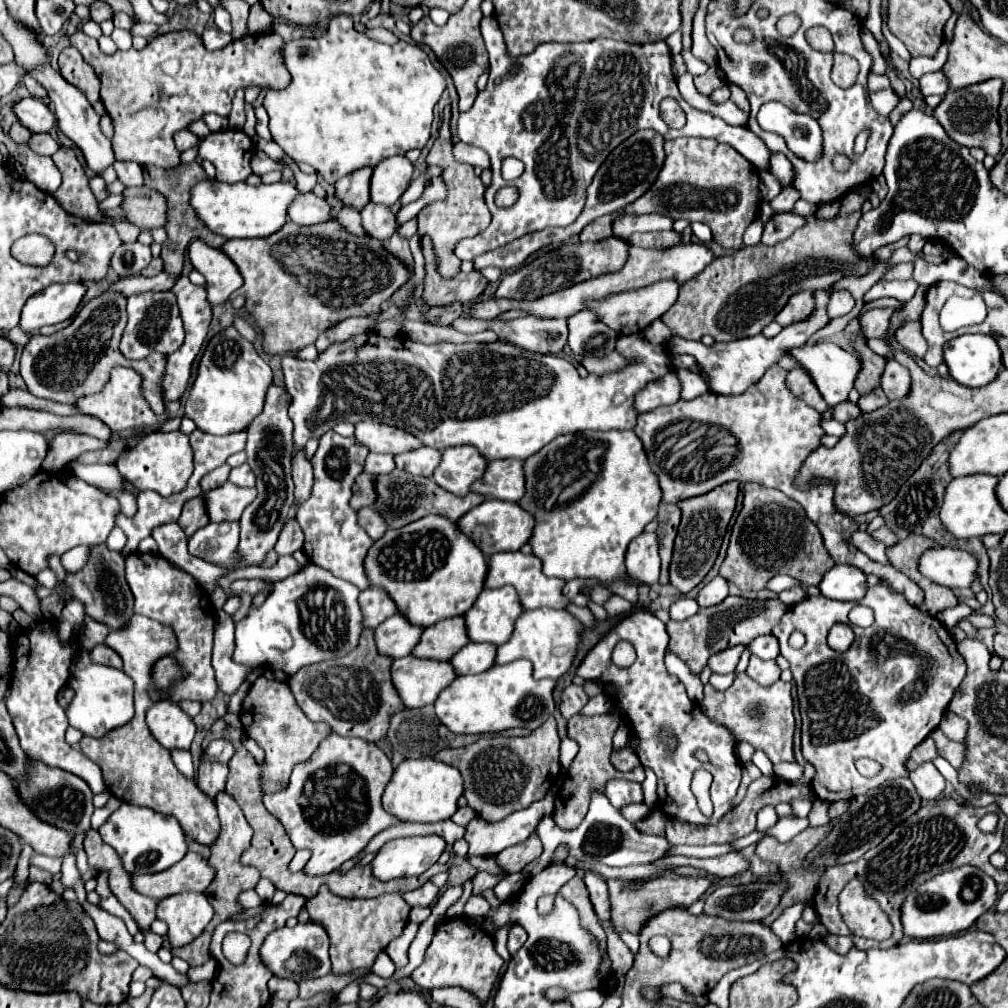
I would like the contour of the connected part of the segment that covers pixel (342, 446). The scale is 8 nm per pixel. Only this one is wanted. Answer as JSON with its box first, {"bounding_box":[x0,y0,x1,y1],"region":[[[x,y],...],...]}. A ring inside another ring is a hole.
{"bounding_box":[297,432,373,590],"region":[[[335,432],[325,434],[319,442],[317,454],[311,460],[315,470],[315,484],[313,484],[311,498],[307,500],[307,504],[303,504],[297,510],[297,520],[305,534],[305,544],[303,544],[305,556],[311,562],[331,570],[335,576],[357,584],[359,590],[365,590],[371,586],[363,560],[373,540],[357,524],[357,512],[351,508],[349,500],[353,496],[351,488],[355,484],[355,478],[363,472],[367,454],[369,454],[369,448],[357,442],[355,438],[343,438],[343,436],[337,436]]]}

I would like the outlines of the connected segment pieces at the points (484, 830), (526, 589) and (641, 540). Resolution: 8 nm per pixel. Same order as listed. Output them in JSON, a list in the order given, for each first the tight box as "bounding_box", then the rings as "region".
[{"bounding_box":[465,786,558,856],"region":[[[553,786],[545,800],[537,802],[537,804],[531,804],[531,808],[525,808],[525,810],[519,810],[519,812],[513,812],[511,816],[507,816],[505,820],[501,822],[485,822],[483,818],[473,818],[469,824],[467,824],[467,832],[465,832],[465,840],[469,845],[468,855],[472,856],[485,856],[485,855],[497,855],[505,848],[514,846],[521,843],[535,831],[539,820],[543,816],[552,815],[554,810],[555,799],[558,795],[558,790]]]},{"bounding_box":[485,552,569,610],"region":[[[499,552],[493,554],[489,558],[489,576],[485,586],[487,588],[501,588],[501,586],[515,586],[517,594],[521,598],[521,604],[525,610],[533,610],[533,608],[541,608],[541,606],[549,606],[549,608],[567,608],[569,600],[563,594],[563,586],[565,580],[559,578],[547,578],[541,570],[541,560],[537,556],[525,556],[521,552]]]},{"bounding_box":[627,532,661,586],"region":[[[643,532],[635,540],[631,540],[627,548],[627,572],[633,572],[643,584],[651,586],[657,582],[661,570],[659,560],[659,542],[657,534]]]}]

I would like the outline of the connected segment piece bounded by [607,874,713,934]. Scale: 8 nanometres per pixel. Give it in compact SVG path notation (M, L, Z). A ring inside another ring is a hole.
M665 876L653 882L647 882L643 888L633 888L631 882L627 880L607 880L609 884L609 894L611 894L611 922L615 924L617 932L631 930L633 934L639 934L639 928L653 916L653 912L661 912L661 908L667 908L669 904L685 904L691 906L695 900L699 900L711 886L713 882L709 878L685 878L685 876Z

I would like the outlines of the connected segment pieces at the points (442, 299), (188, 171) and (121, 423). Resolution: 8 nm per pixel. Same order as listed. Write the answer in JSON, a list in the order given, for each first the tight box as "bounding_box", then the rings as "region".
[{"bounding_box":[421,238,487,308],"region":[[[421,238],[421,248],[425,259],[425,290],[423,290],[423,302],[427,308],[433,306],[451,306],[455,302],[459,304],[473,304],[487,288],[487,278],[481,276],[479,270],[473,270],[469,274],[457,274],[455,278],[441,278],[435,270],[435,256],[431,250],[431,238]]]},{"bounding_box":[145,162,225,276],"region":[[[191,162],[191,164],[181,164],[175,172],[165,172],[161,168],[155,168],[155,166],[145,166],[145,186],[149,188],[157,188],[161,194],[165,194],[167,198],[167,204],[169,204],[169,222],[165,224],[165,230],[169,234],[167,242],[163,244],[163,252],[161,252],[161,258],[163,258],[163,270],[177,276],[181,274],[179,270],[179,262],[183,264],[183,252],[187,248],[187,244],[193,240],[193,238],[201,238],[205,240],[209,246],[213,248],[219,248],[221,244],[225,244],[225,236],[219,236],[219,234],[213,234],[203,222],[201,218],[195,214],[193,206],[189,204],[191,200],[191,188],[195,184],[199,184],[199,180],[211,180],[205,170],[197,164],[197,162]]]},{"bounding_box":[75,368,180,432],"region":[[[113,368],[109,384],[97,394],[81,396],[75,402],[75,406],[81,414],[89,414],[89,416],[95,416],[95,418],[103,420],[113,432],[123,432],[123,430],[151,430],[151,428],[161,426],[167,418],[173,416],[179,410],[180,401],[169,402],[165,405],[168,414],[157,416],[157,414],[153,414],[153,410],[149,408],[149,404],[145,404],[145,398],[141,396],[141,378],[139,378],[139,374],[129,370],[129,368]]]}]

